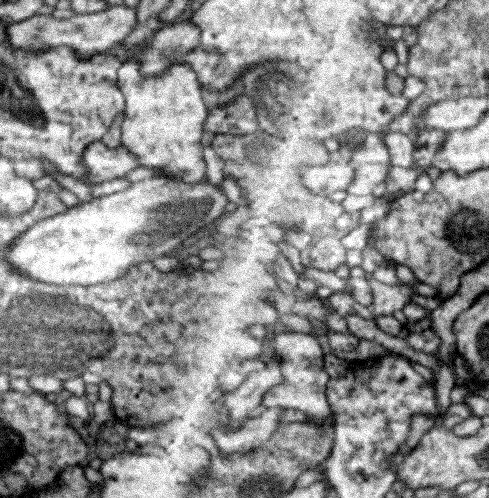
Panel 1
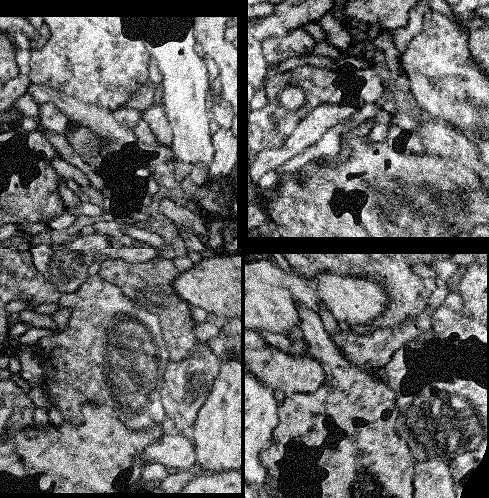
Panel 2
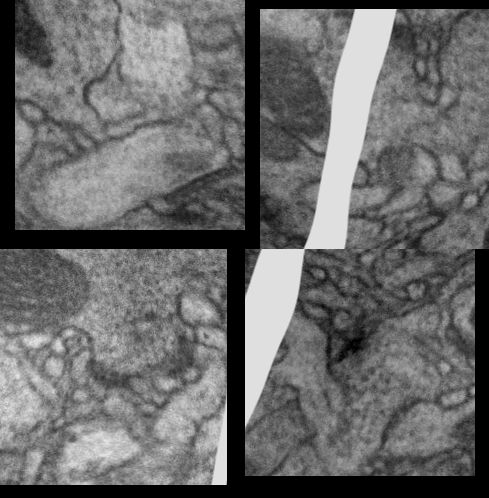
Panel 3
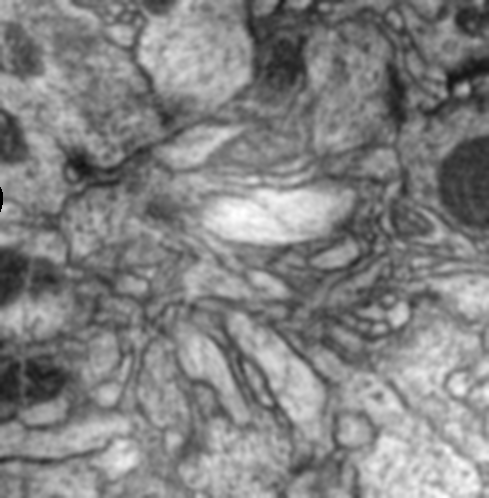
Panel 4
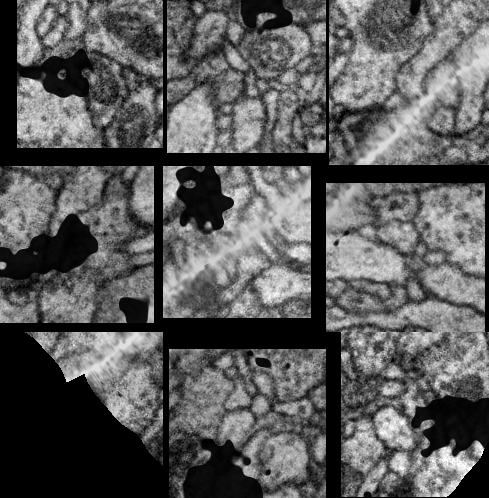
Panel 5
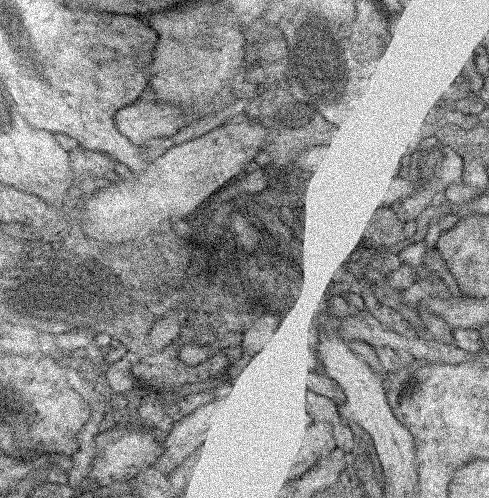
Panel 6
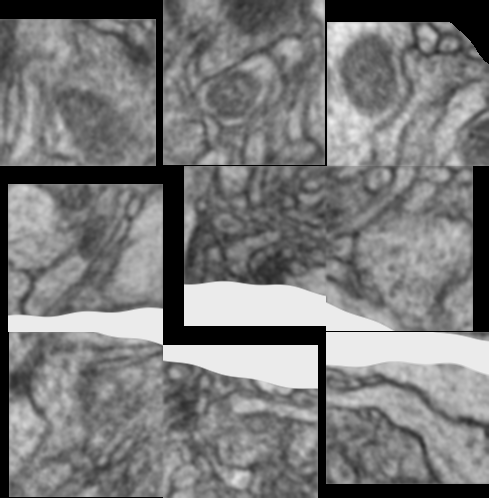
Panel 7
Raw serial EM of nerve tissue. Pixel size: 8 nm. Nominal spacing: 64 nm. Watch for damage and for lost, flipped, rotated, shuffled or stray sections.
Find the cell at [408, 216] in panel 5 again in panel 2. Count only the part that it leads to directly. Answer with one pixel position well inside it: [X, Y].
[129, 117]

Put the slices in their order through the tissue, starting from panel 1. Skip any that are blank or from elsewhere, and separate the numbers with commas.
1, 3, 6, 2, 7, 5, 4

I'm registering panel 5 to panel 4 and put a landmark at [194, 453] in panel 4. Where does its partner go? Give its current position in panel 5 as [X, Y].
[352, 367]

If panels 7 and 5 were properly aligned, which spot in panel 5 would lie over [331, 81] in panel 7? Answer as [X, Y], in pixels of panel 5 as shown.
[353, 41]

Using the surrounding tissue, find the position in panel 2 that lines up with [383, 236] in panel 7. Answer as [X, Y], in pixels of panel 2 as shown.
[95, 82]

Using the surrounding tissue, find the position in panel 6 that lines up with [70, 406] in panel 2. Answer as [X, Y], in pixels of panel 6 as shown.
[361, 3]

